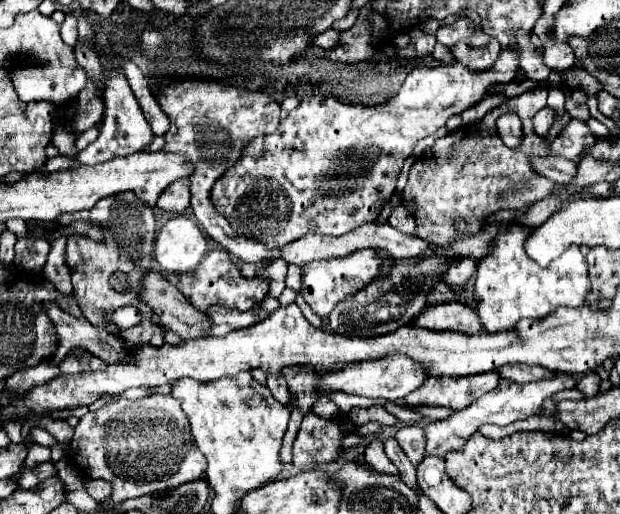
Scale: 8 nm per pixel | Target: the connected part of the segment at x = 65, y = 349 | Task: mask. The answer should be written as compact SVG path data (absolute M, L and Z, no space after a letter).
M54 302L46 306L46 314L50 314L50 320L54 322L54 326L58 326L59 346L55 354L50 357L52 364L59 364L74 348L84 348L94 356L102 358L106 364L112 364L114 360L126 360L130 356L120 340L116 340L104 328L92 326L84 316L74 318L58 310Z

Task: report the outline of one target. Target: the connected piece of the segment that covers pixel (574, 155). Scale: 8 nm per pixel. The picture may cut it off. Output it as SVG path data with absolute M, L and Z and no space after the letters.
M570 120L570 124L564 128L564 132L550 142L550 150L554 156L578 160L584 154L584 150L590 146L590 138L592 138L592 146L594 146L594 142L598 142L598 136L596 134L590 136L590 130L584 122Z

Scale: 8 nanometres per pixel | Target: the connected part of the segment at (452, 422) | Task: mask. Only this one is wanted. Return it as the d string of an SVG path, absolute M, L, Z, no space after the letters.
M554 372L550 378L530 382L530 384L514 384L512 382L512 384L500 386L498 390L492 390L492 392L484 394L482 398L478 398L472 406L468 406L460 412L454 412L450 418L430 422L424 428L424 434L426 434L426 440L428 440L426 454L434 454L434 456L444 458L446 452L460 448L466 442L466 438L470 438L470 434L474 434L482 424L506 426L506 424L512 424L516 420L524 420L528 416L540 414L546 398L552 398L556 392L566 390L566 388L574 388L574 386L576 386L576 378L572 374L558 374L558 372Z

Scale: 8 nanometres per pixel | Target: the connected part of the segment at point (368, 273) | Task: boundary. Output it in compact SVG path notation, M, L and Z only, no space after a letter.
M378 248L356 250L356 252L346 254L342 258L310 262L310 264L304 266L304 276L302 276L302 288L304 290L302 290L302 294L304 294L304 298L308 298L310 308L318 316L328 316L340 300L344 300L346 296L356 294L360 288L370 284L378 274L380 274Z

